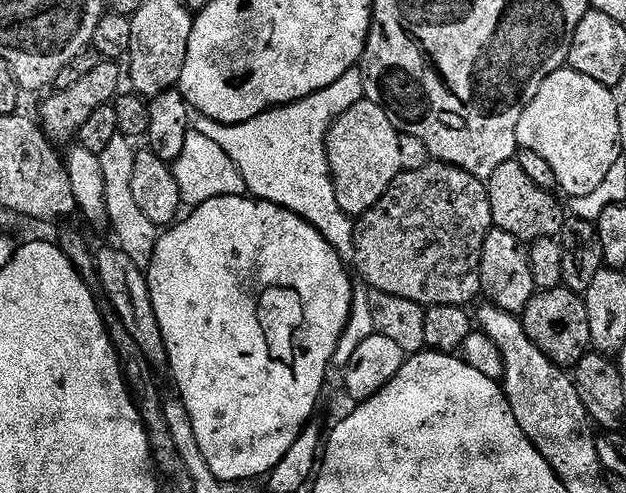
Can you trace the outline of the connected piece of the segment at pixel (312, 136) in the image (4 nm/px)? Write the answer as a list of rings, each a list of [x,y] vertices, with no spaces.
[[[356,66],[345,70],[345,74],[341,74],[341,78],[333,82],[333,86],[325,86],[325,90],[317,90],[297,102],[263,112],[243,124],[218,124],[207,116],[195,114],[192,115],[191,126],[194,131],[205,134],[205,138],[217,142],[217,146],[221,146],[221,150],[225,150],[225,154],[233,158],[233,166],[241,170],[247,192],[254,199],[276,204],[300,216],[302,220],[313,225],[323,235],[325,242],[335,247],[336,252],[346,254],[352,251],[355,242],[355,225],[352,217],[347,216],[341,206],[337,206],[337,190],[333,186],[327,157],[327,135],[337,117],[345,114],[349,106],[361,102],[364,98],[363,70],[362,67]]]

